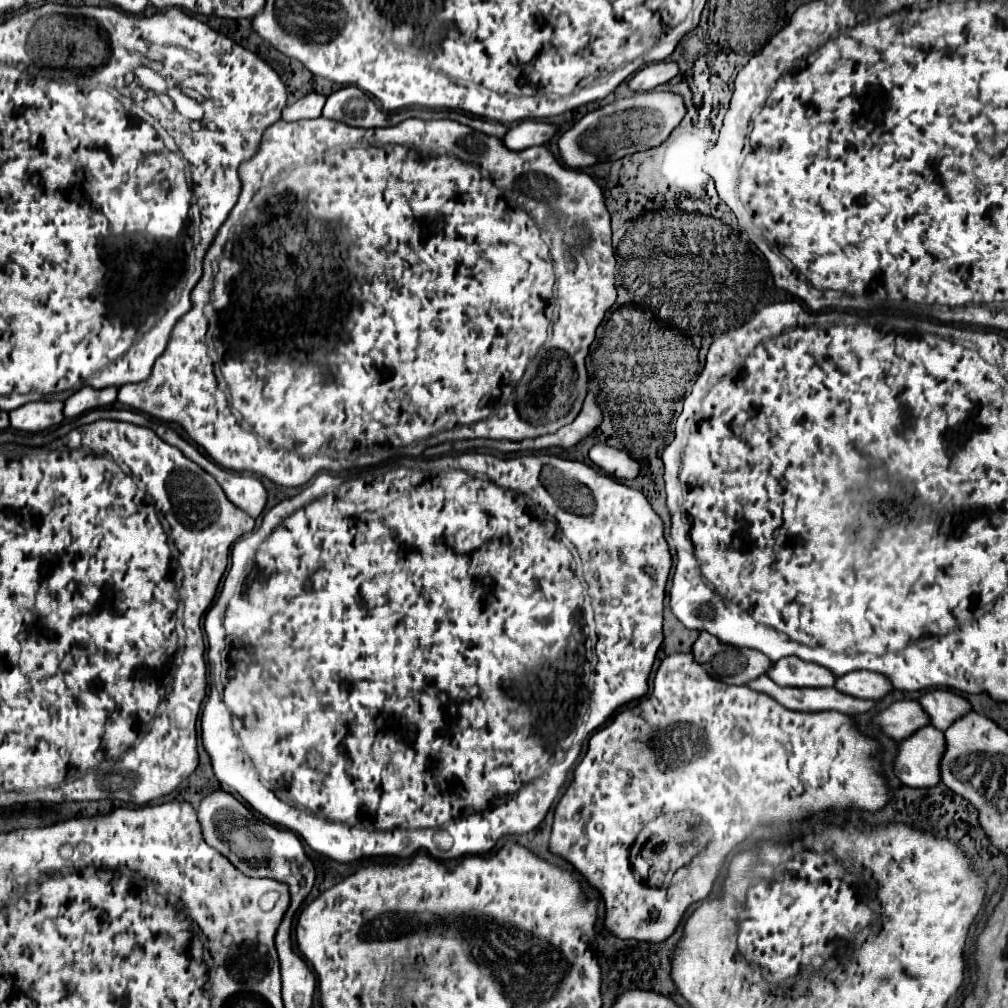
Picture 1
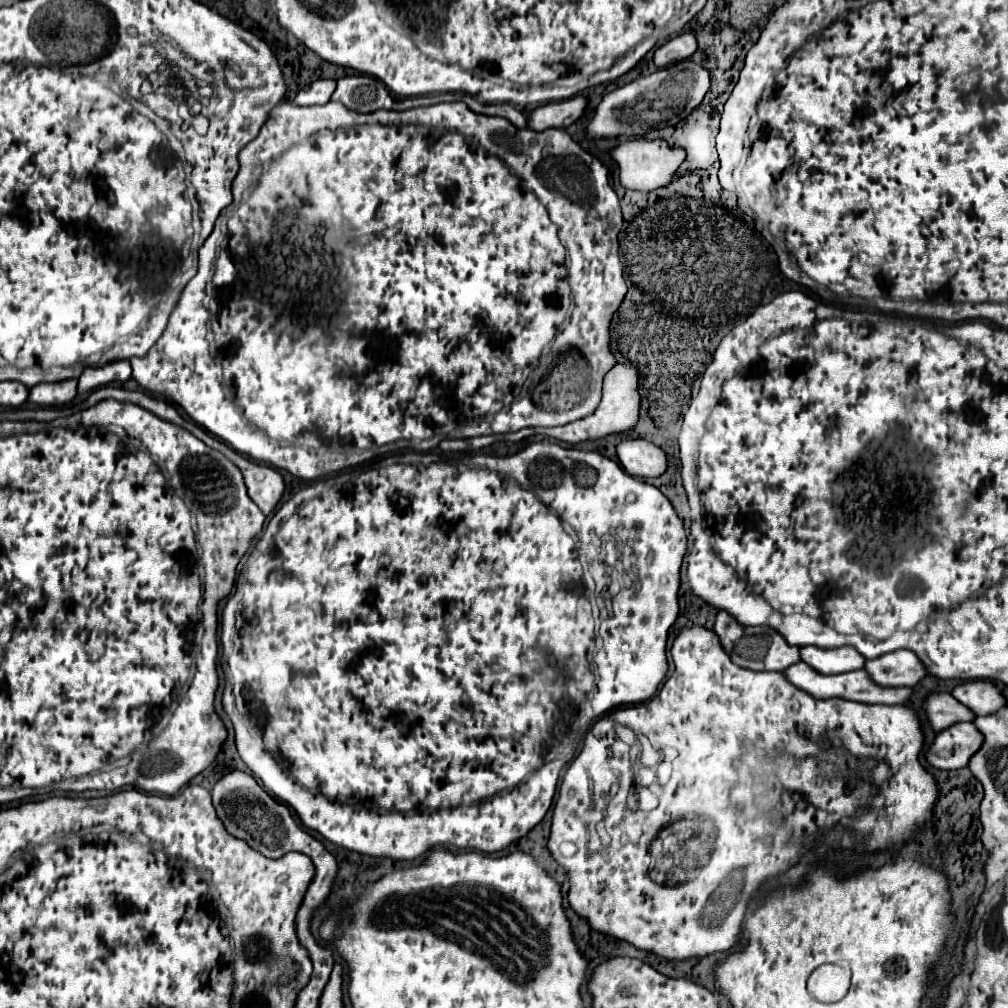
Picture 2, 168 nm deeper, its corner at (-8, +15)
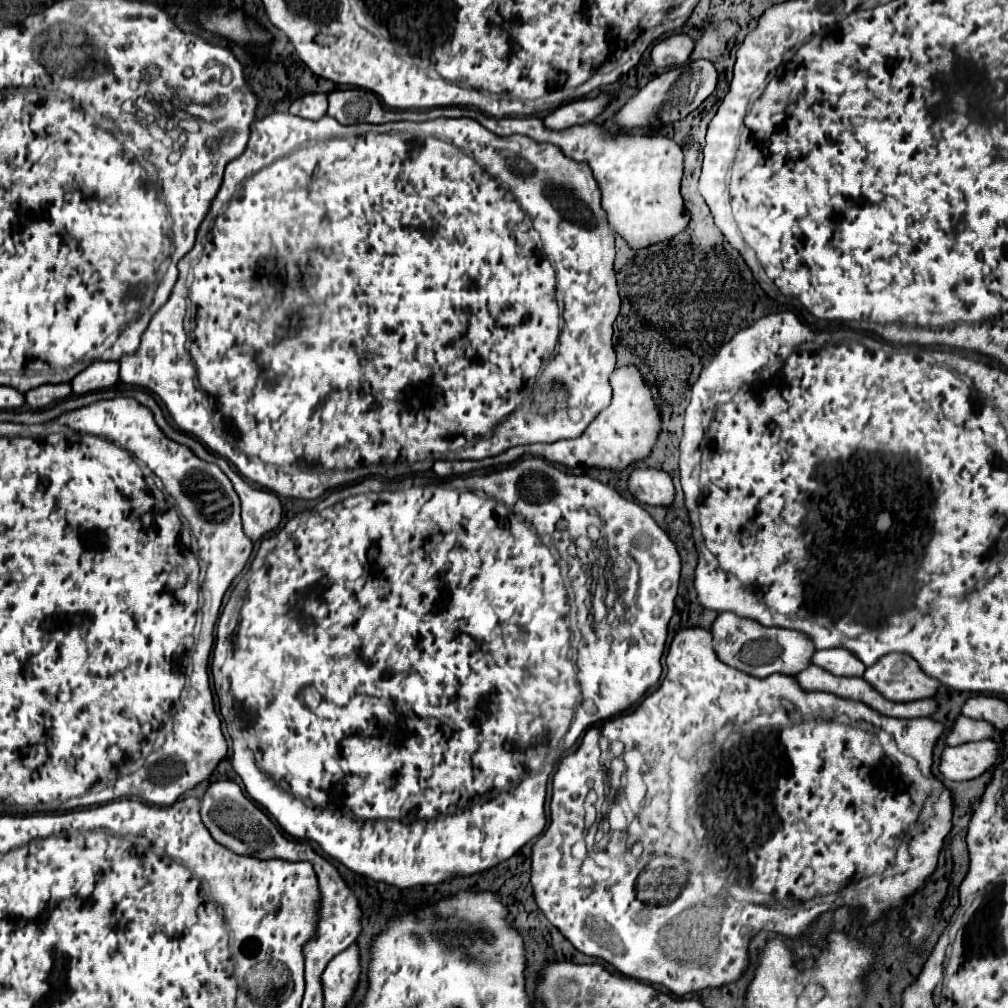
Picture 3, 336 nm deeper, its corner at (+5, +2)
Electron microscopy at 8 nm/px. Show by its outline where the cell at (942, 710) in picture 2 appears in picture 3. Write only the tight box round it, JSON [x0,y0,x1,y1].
[945,716,997,746]

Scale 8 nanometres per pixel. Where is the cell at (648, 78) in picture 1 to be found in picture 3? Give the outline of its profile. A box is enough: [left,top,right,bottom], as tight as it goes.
[651,34,693,68]

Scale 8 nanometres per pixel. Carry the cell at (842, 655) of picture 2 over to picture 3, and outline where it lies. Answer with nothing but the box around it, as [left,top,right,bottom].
[811,648,865,676]

